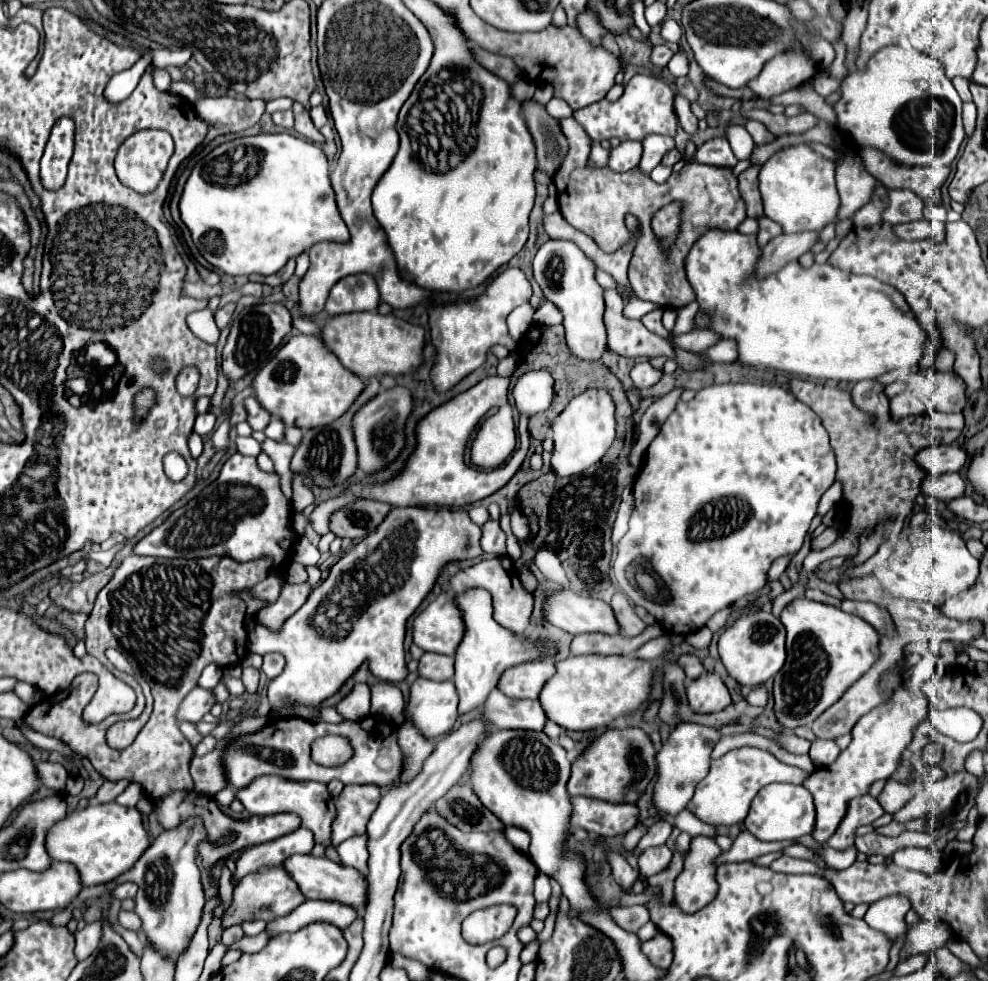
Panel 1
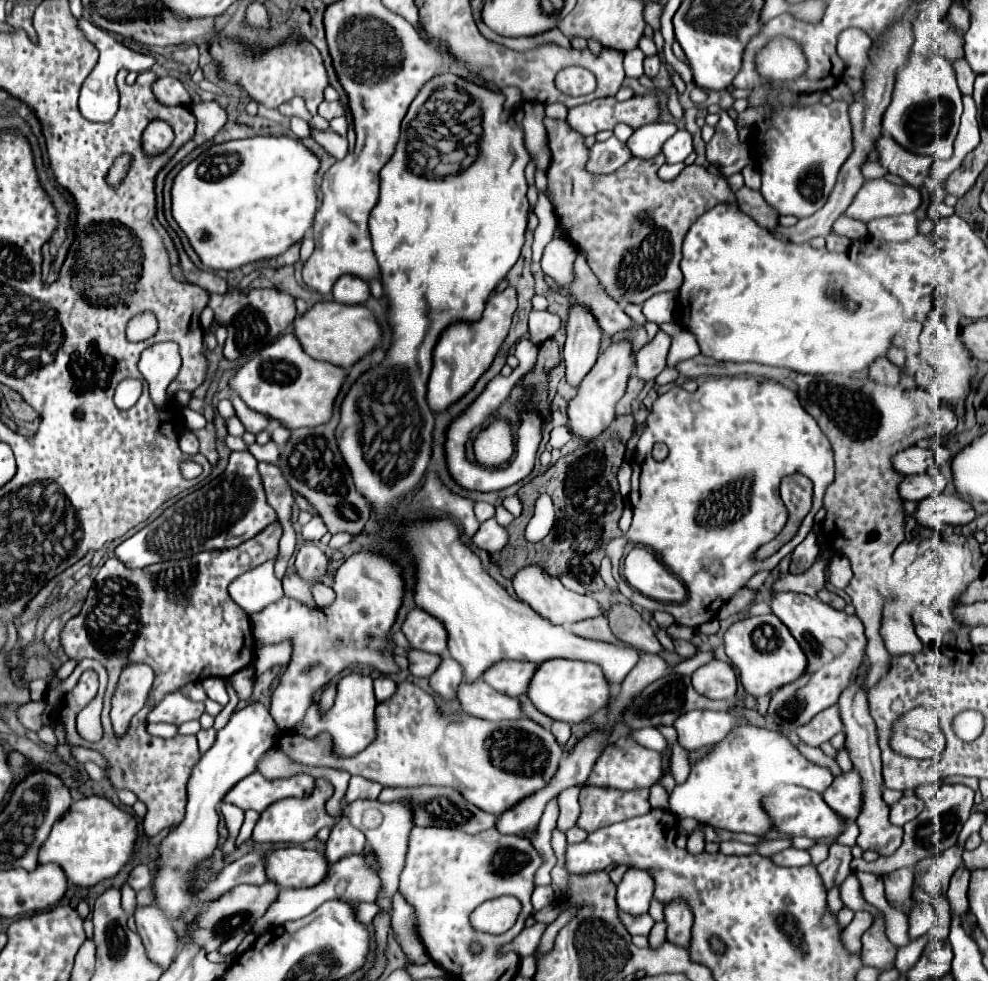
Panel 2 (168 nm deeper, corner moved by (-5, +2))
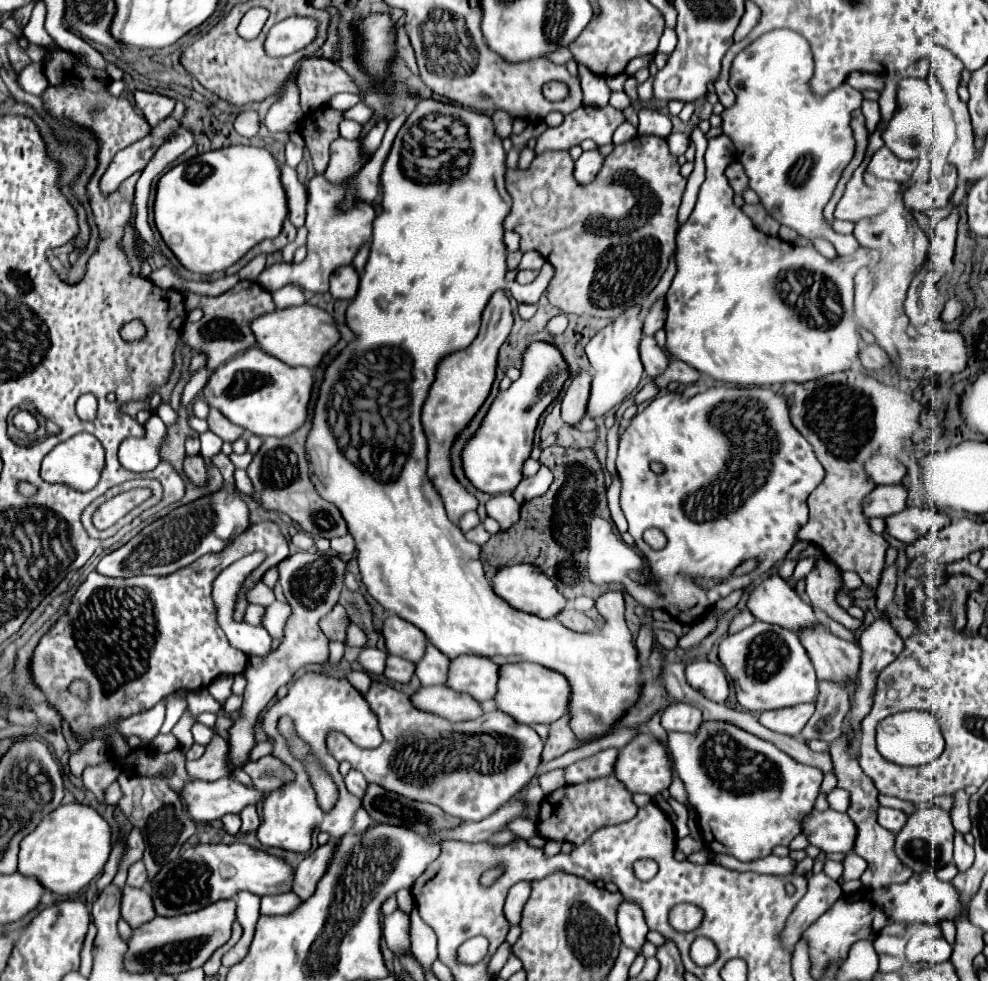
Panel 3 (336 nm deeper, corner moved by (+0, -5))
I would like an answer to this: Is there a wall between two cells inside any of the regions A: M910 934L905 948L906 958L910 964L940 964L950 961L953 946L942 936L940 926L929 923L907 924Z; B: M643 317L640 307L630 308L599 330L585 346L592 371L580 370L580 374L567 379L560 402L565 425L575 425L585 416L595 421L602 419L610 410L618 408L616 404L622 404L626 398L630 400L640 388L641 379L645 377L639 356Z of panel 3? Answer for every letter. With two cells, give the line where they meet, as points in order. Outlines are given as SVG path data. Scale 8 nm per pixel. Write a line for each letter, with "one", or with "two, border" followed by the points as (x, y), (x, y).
A: one
B: two, border (592, 371), (586, 403), (586, 415)

